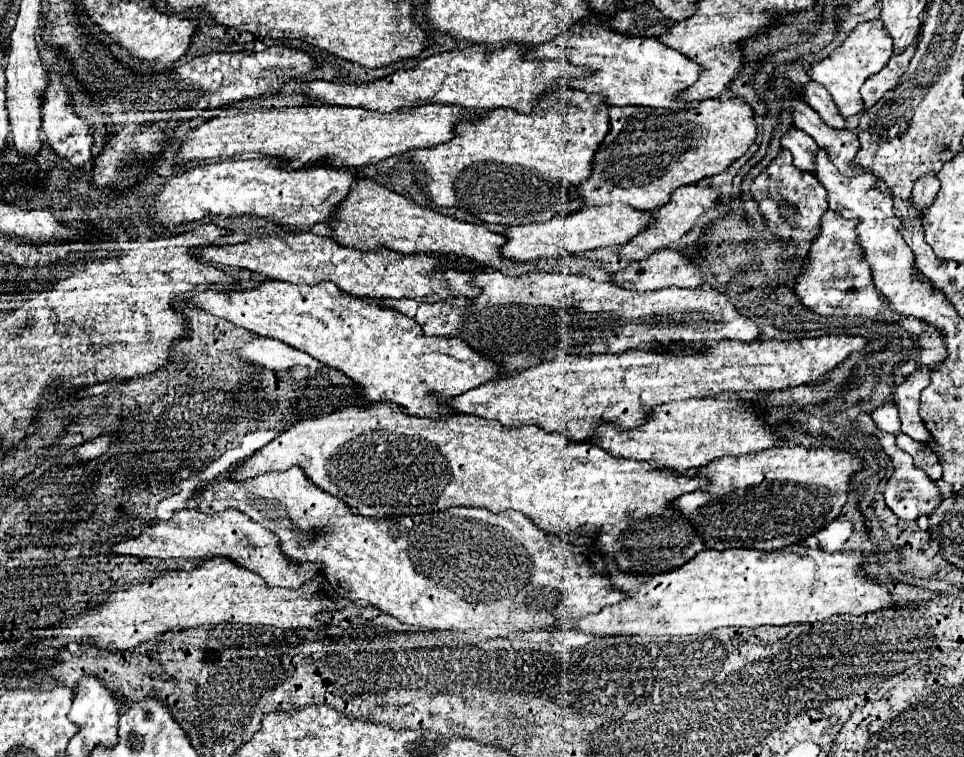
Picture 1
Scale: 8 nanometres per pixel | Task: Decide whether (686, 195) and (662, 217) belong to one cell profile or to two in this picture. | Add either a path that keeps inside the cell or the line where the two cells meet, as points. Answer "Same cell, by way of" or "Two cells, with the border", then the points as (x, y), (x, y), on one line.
Same cell, by way of (674, 213)

